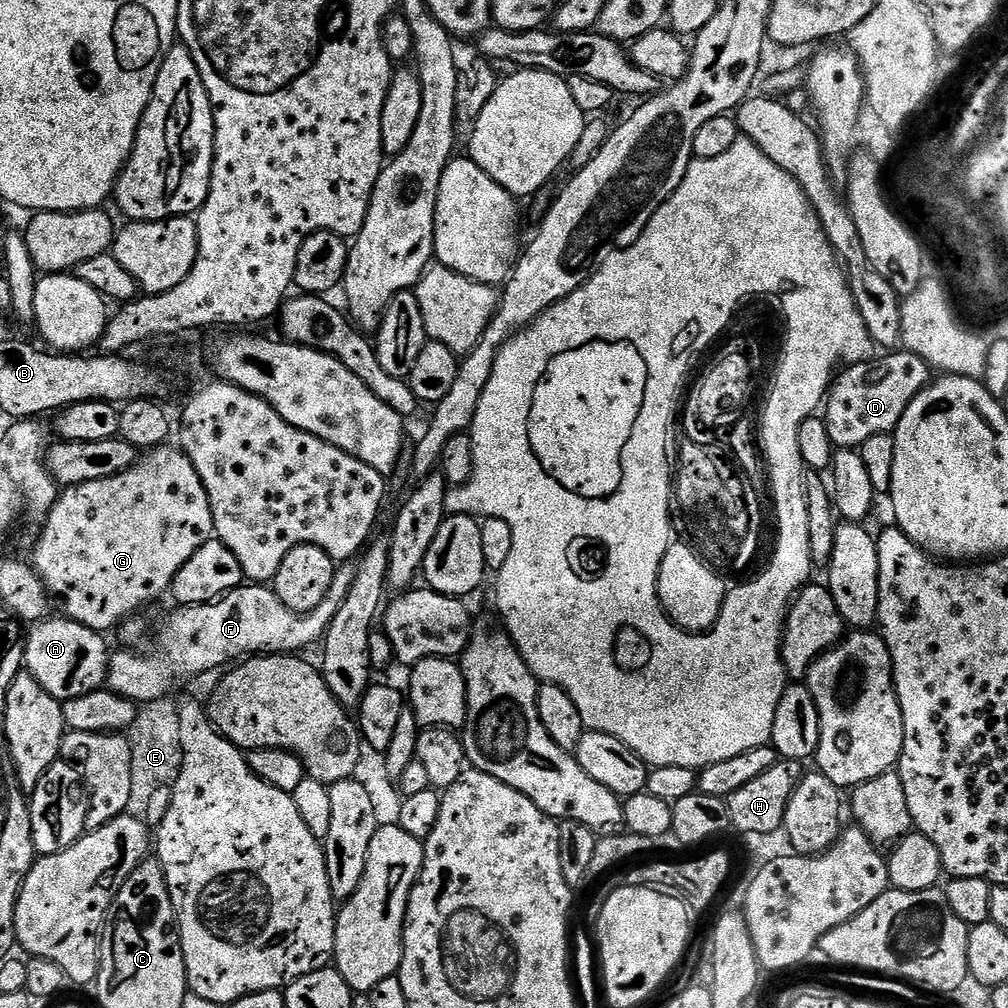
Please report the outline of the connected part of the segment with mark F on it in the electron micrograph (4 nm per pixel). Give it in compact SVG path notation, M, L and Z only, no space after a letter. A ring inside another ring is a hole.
M337 567L334 582L330 586L326 598L322 598L322 602L318 602L318 606L314 606L314 610L309 612L299 613L282 606L275 591L268 586L239 586L232 592L225 592L220 599L213 603L177 607L177 612L170 613L168 621L161 626L160 633L156 636L156 642L149 652L113 651L111 653L108 661L107 687L118 695L125 696L127 700L135 700L137 705L143 706L152 700L171 697L173 695L171 692L175 688L184 688L189 681L204 671L223 669L249 654L299 653L312 643L323 641L330 622L334 622L334 614L338 614L338 608L342 606L342 602L346 602L346 594L350 594L350 586L354 582L355 573L355 567Z

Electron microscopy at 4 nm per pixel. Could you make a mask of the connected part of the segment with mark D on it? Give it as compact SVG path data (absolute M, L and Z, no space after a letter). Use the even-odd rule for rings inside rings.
M892 350L879 358L873 358L861 364L847 365L833 379L828 390L826 403L822 408L826 430L830 430L833 445L837 449L850 448L856 450L859 449L862 442L866 442L866 438L874 438L874 434L895 433L902 414L906 414L906 406L910 406L910 402L914 402L917 394L923 388L927 388L929 383L930 369L928 364L922 358L918 358L918 354L907 350Z

